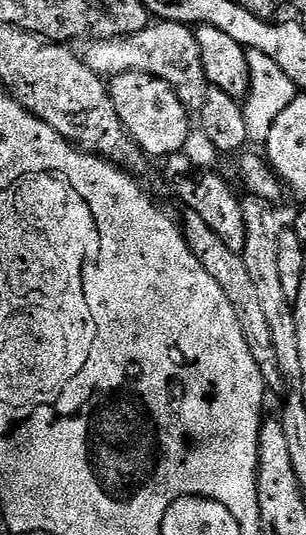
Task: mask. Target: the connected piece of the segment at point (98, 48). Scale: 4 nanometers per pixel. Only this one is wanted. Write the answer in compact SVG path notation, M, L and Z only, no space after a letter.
M158 21L150 24L143 32L126 38L114 38L101 42L92 41L83 53L85 66L105 78L129 71L153 75L172 88L180 102L191 112L199 112L209 89L202 66L200 48L195 32L186 23Z

